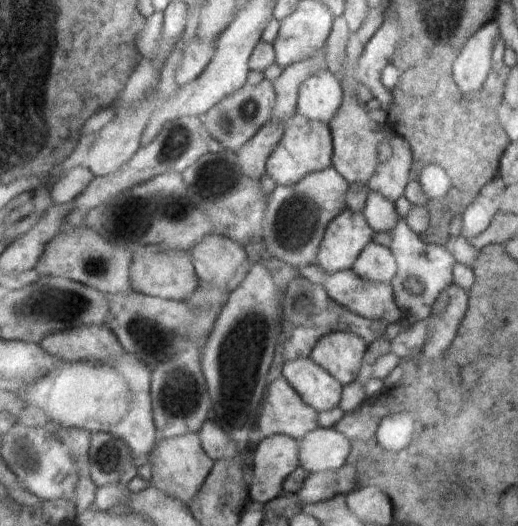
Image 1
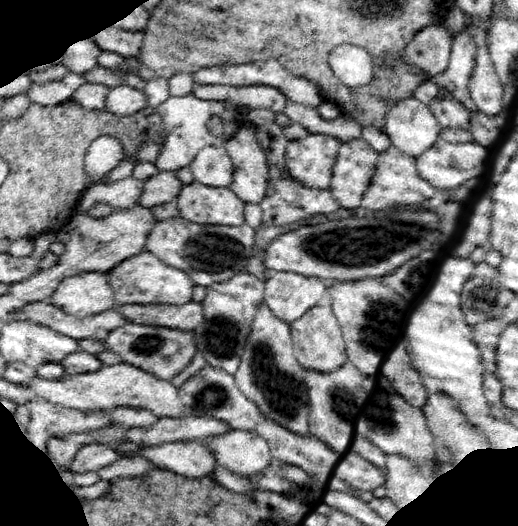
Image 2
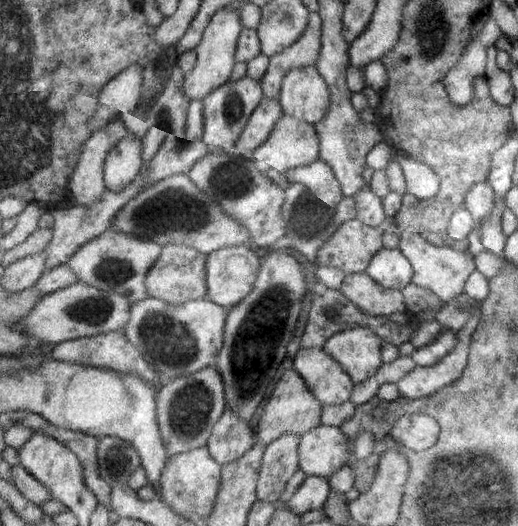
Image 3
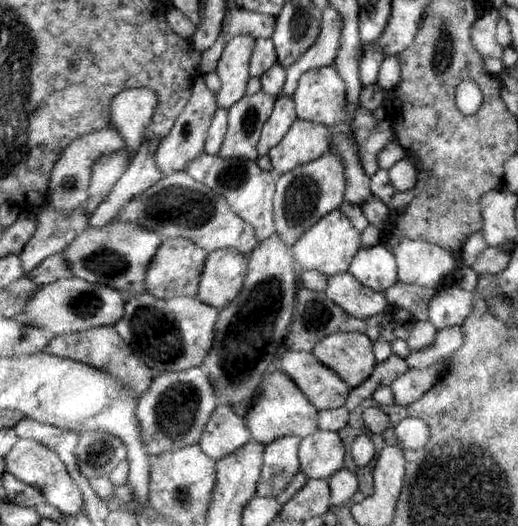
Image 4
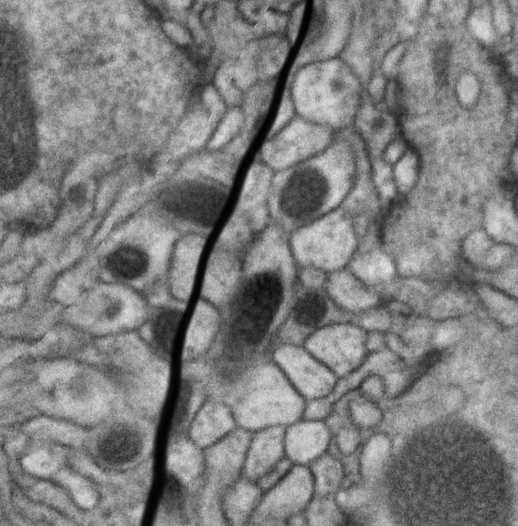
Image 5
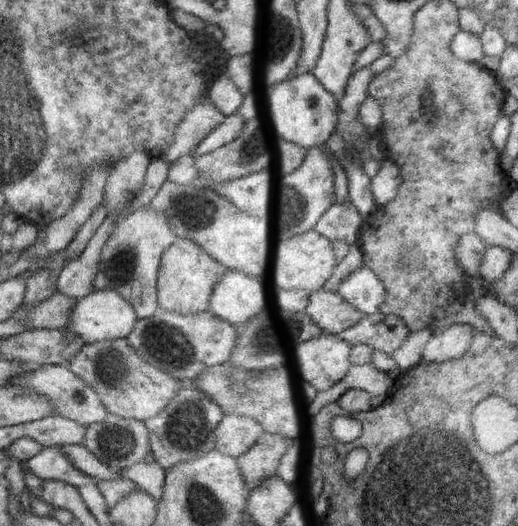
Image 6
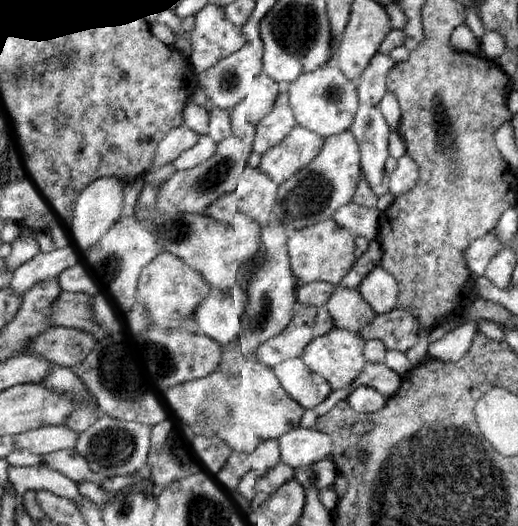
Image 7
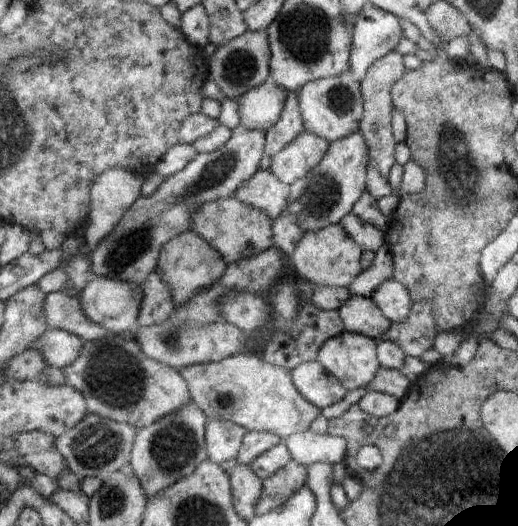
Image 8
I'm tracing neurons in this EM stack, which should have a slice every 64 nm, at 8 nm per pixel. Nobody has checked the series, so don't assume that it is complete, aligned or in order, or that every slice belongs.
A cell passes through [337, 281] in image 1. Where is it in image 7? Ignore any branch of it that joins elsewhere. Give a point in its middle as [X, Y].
[351, 312]

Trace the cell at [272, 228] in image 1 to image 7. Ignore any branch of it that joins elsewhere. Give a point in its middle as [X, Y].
[314, 196]

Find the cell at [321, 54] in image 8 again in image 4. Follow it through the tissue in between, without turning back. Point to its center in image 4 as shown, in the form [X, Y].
[297, 29]

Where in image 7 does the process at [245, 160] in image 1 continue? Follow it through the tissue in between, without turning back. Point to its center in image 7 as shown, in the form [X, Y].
[277, 126]

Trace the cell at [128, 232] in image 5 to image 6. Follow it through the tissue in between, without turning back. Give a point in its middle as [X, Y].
[132, 258]

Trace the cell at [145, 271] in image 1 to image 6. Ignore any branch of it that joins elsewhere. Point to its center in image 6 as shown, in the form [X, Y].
[187, 275]

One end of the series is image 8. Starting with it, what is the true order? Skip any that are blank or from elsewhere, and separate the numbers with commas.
8, 7, 6, 5, 4, 3, 2, 1

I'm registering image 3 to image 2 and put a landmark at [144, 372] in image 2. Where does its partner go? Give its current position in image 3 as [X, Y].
[215, 84]

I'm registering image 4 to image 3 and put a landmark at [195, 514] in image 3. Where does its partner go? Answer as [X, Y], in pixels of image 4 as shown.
[184, 507]

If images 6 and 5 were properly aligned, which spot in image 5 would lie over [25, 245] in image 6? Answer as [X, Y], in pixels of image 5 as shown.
[14, 256]

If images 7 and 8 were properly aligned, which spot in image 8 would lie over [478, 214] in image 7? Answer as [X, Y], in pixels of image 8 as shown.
[484, 219]

